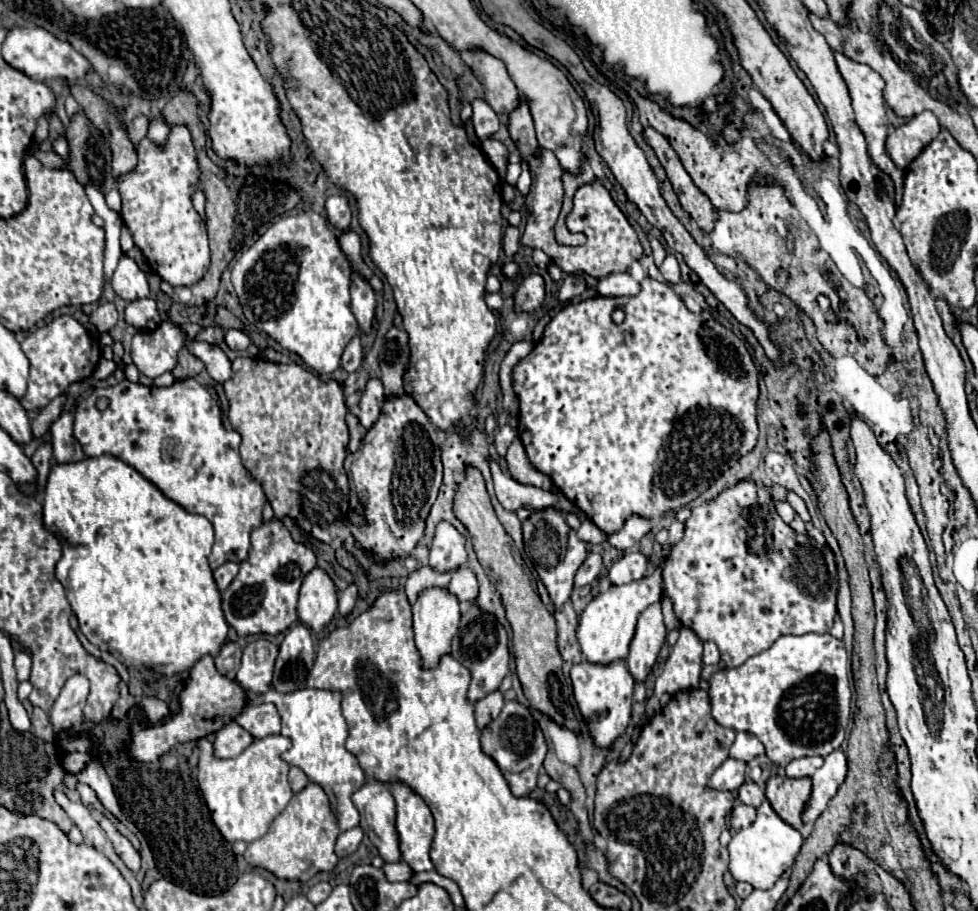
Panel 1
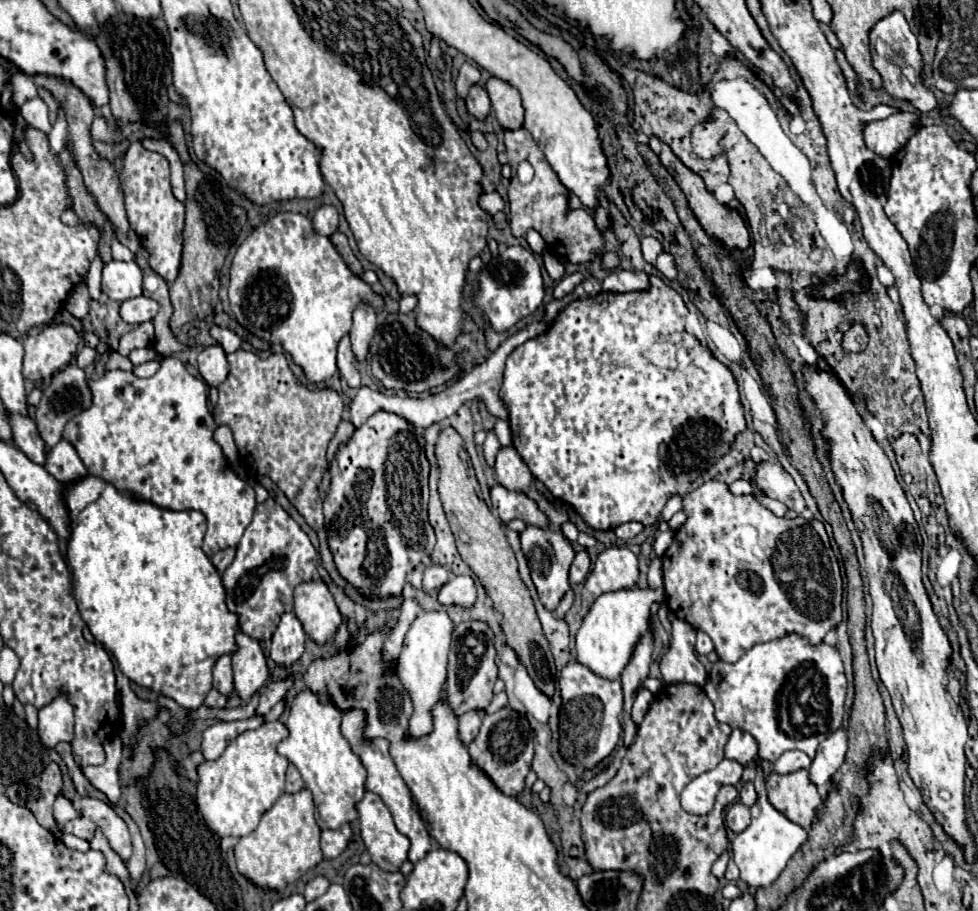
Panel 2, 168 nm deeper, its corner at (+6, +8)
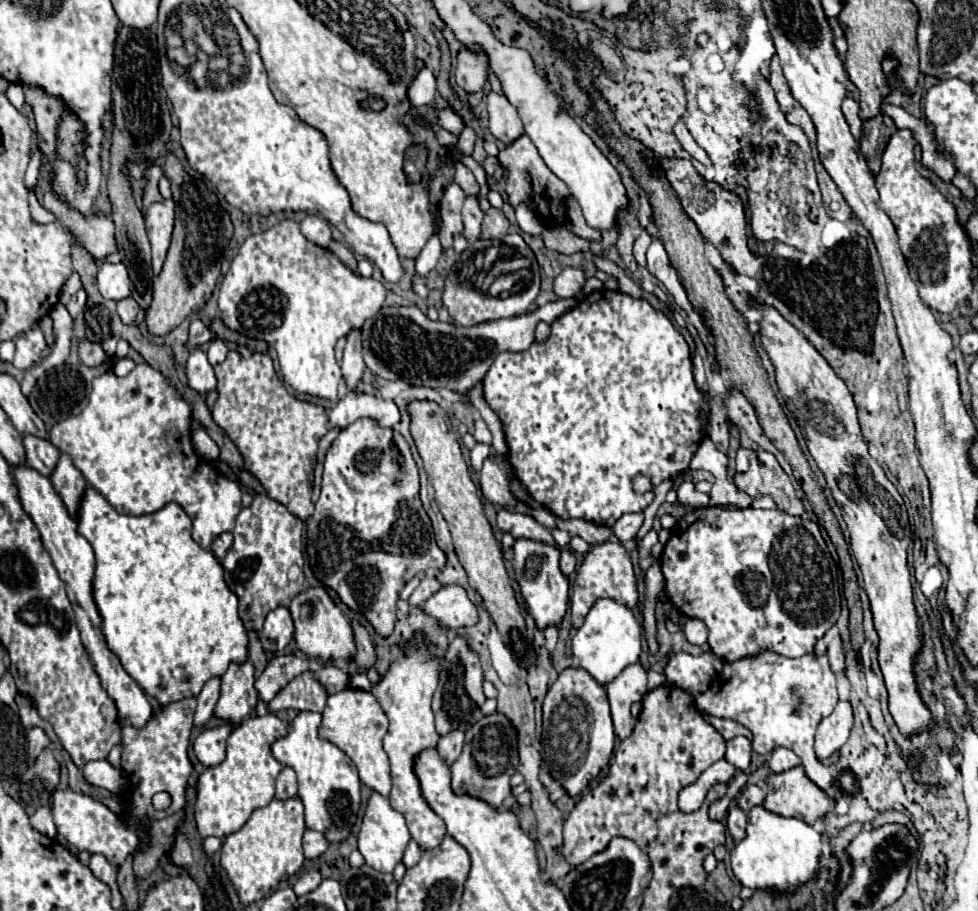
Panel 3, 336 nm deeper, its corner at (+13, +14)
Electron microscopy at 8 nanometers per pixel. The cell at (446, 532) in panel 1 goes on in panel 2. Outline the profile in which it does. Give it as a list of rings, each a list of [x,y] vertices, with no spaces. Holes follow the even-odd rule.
[[[430,563],[424,567],[424,591],[432,593],[434,589],[442,587],[450,579],[450,571],[440,563]]]

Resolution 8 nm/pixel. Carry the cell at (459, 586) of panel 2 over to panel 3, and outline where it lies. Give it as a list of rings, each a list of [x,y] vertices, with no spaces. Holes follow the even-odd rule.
[[[457,585],[441,587],[435,595],[431,595],[423,611],[435,619],[447,629],[459,629],[459,627],[471,627],[477,623],[477,609],[469,601],[465,589]]]

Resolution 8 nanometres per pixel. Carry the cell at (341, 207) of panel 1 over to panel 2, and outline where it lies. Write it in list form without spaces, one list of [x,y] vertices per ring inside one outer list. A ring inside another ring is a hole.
[[[322,205],[316,213],[314,213],[314,229],[322,235],[332,235],[338,229],[338,209],[334,205]]]

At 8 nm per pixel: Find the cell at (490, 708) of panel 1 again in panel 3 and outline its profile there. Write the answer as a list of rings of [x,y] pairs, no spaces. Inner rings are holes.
[[[453,731],[445,737],[439,739],[439,745],[437,745],[437,753],[439,757],[445,761],[445,765],[453,765],[453,761],[461,755],[461,749],[463,749],[463,731]]]

